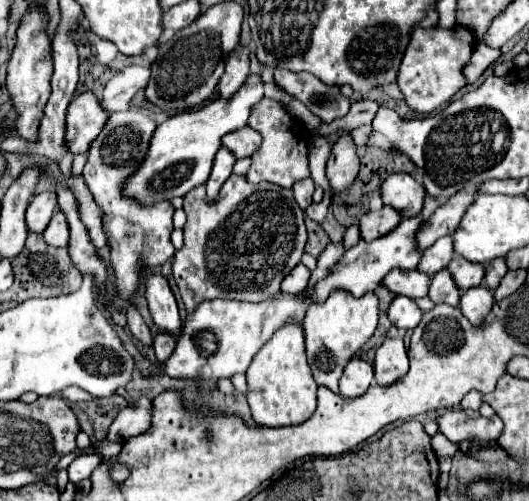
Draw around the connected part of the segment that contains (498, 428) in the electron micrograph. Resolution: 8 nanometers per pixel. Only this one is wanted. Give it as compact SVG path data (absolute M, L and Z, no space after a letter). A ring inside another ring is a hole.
M447 411L439 419L439 431L453 443L477 441L481 447L489 447L503 433L503 423L497 415L491 419L469 419L465 411Z

